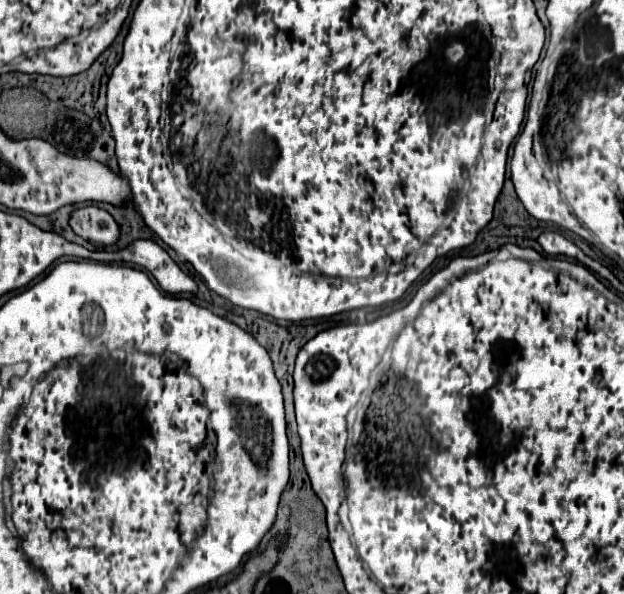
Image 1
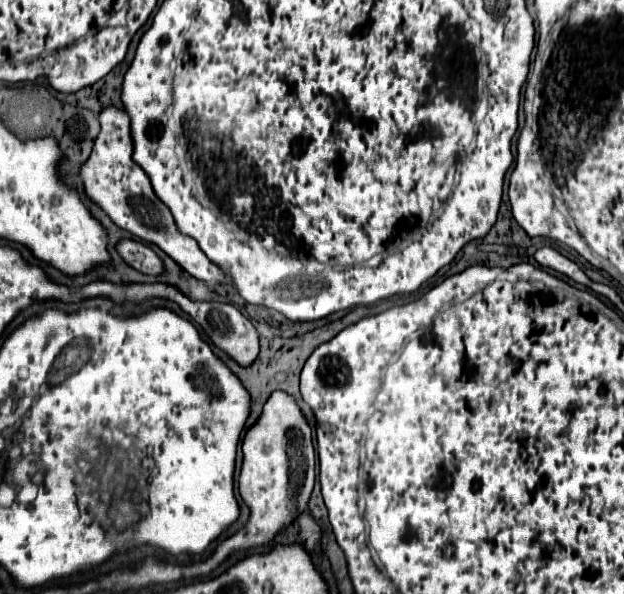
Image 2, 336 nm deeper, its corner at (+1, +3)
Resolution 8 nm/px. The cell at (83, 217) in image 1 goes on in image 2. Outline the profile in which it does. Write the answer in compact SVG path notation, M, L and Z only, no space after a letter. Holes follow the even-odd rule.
M121 240L117 244L119 254L123 256L123 260L133 266L135 270L149 274L149 276L159 276L165 272L165 266L161 262L161 258L143 242L135 242L135 240Z

